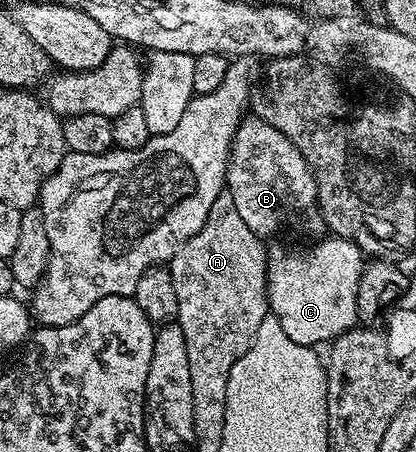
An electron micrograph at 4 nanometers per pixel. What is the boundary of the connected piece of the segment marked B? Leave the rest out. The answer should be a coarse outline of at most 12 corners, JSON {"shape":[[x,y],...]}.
{"shape":[[268,122],[239,124],[226,188],[260,238],[327,231],[308,162]]}

